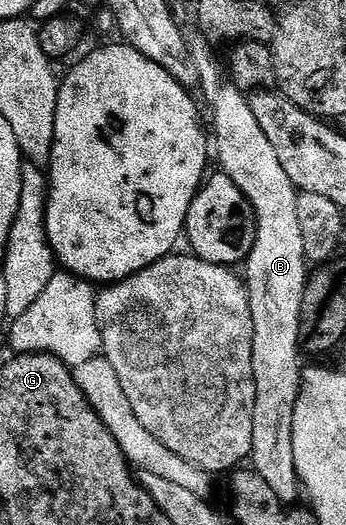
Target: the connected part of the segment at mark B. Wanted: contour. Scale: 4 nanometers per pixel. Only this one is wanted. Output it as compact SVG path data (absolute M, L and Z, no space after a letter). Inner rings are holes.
M194 29L186 36L190 56L198 70L198 87L210 106L214 118L212 143L218 146L221 174L227 175L248 197L258 218L258 236L252 253L244 264L245 284L250 292L252 325L254 326L254 353L252 363L256 377L256 406L253 410L253 470L262 476L280 501L292 505L301 496L301 479L296 469L293 452L293 414L300 396L304 352L300 346L302 306L308 278L308 262L304 238L300 229L297 201L299 190L288 181L272 141L264 137L260 121L250 108L247 92L239 89L227 72L214 60L215 48Z

